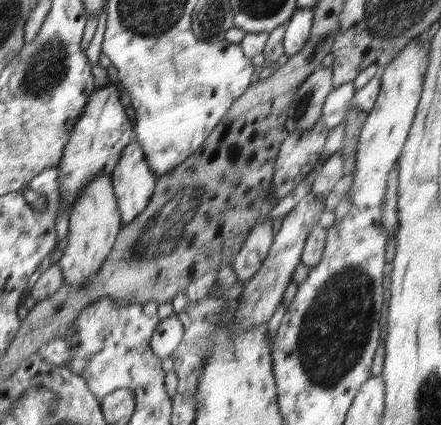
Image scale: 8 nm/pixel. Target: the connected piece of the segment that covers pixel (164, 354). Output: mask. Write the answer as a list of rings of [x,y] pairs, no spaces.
[[[175,313],[168,318],[160,320],[153,332],[150,347],[157,357],[165,360],[169,358],[173,351],[179,346],[184,334],[184,325]]]

